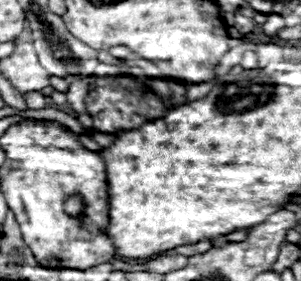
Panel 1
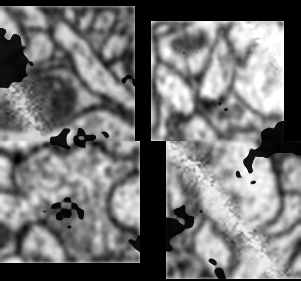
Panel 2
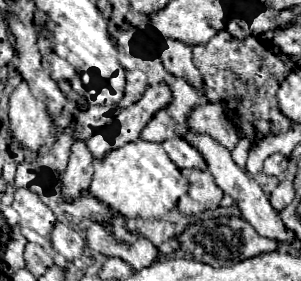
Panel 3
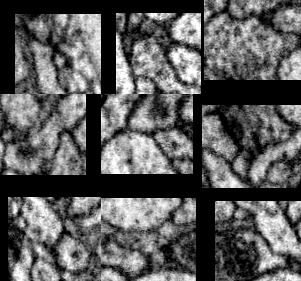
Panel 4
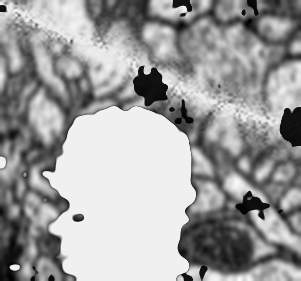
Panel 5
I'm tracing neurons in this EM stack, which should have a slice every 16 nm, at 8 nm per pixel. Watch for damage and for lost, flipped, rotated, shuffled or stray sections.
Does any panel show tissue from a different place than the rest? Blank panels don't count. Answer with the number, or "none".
1

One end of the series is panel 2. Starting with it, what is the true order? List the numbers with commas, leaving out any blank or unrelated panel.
2, 5, 4, 3

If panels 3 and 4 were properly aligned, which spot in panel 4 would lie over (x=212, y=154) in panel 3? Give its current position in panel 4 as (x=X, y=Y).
(x=211, y=166)

